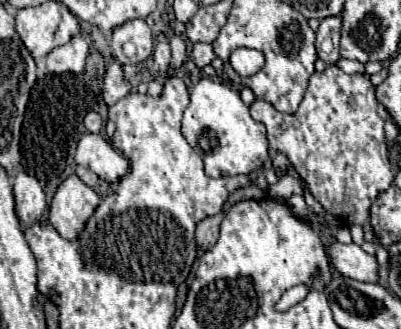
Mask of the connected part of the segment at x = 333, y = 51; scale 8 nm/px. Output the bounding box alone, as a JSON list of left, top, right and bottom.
[317,16,341,64]

